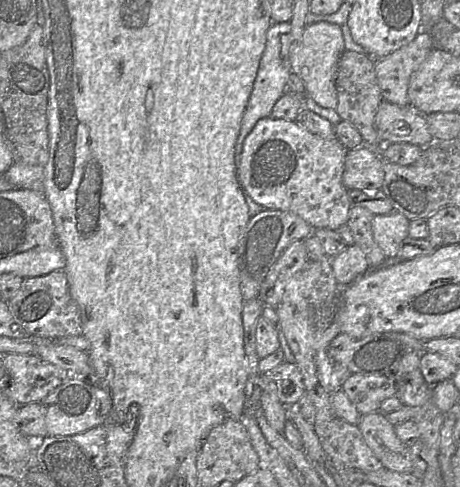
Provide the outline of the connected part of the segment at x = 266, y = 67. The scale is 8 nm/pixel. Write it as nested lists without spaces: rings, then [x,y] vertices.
[[[289,22],[271,23],[266,33],[266,43],[263,54],[261,56],[255,81],[250,93],[247,105],[245,107],[240,131],[235,144],[235,165],[238,167],[243,147],[243,141],[248,133],[253,129],[256,122],[265,117],[269,117],[272,108],[281,95],[286,92],[287,80],[291,73],[288,61],[284,61],[280,56],[281,38],[291,29]]]

